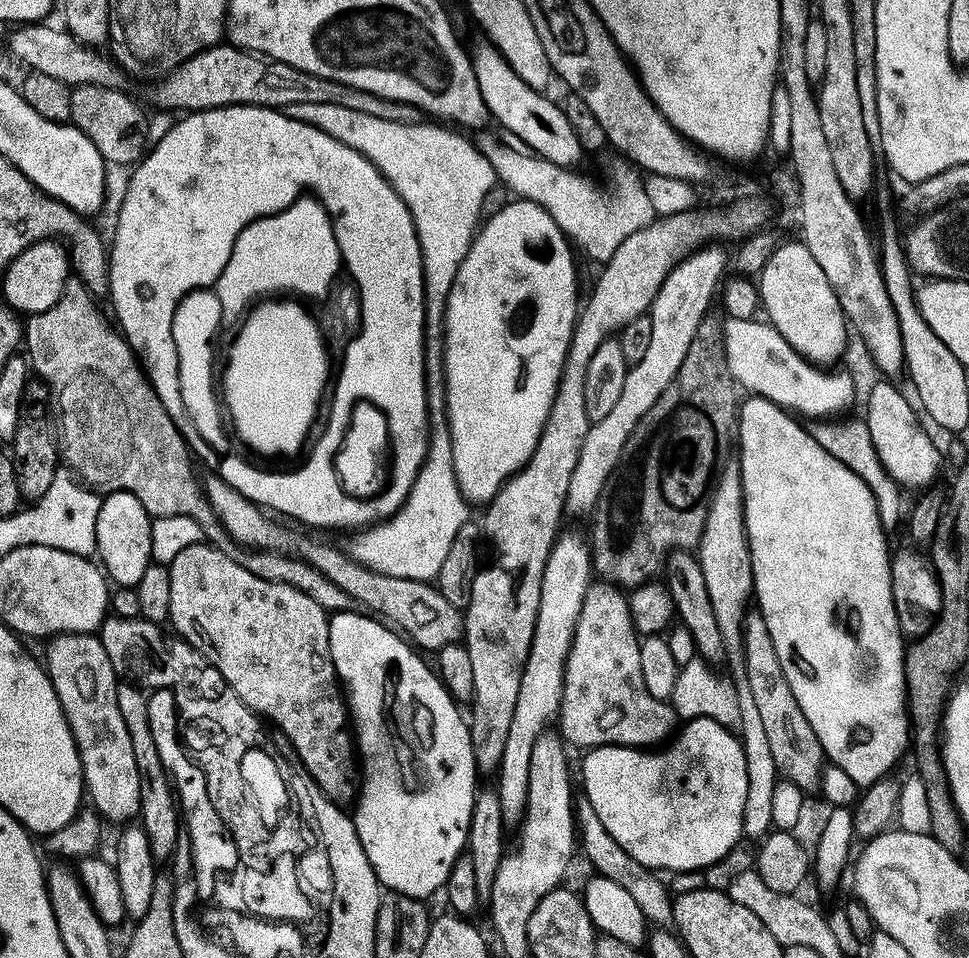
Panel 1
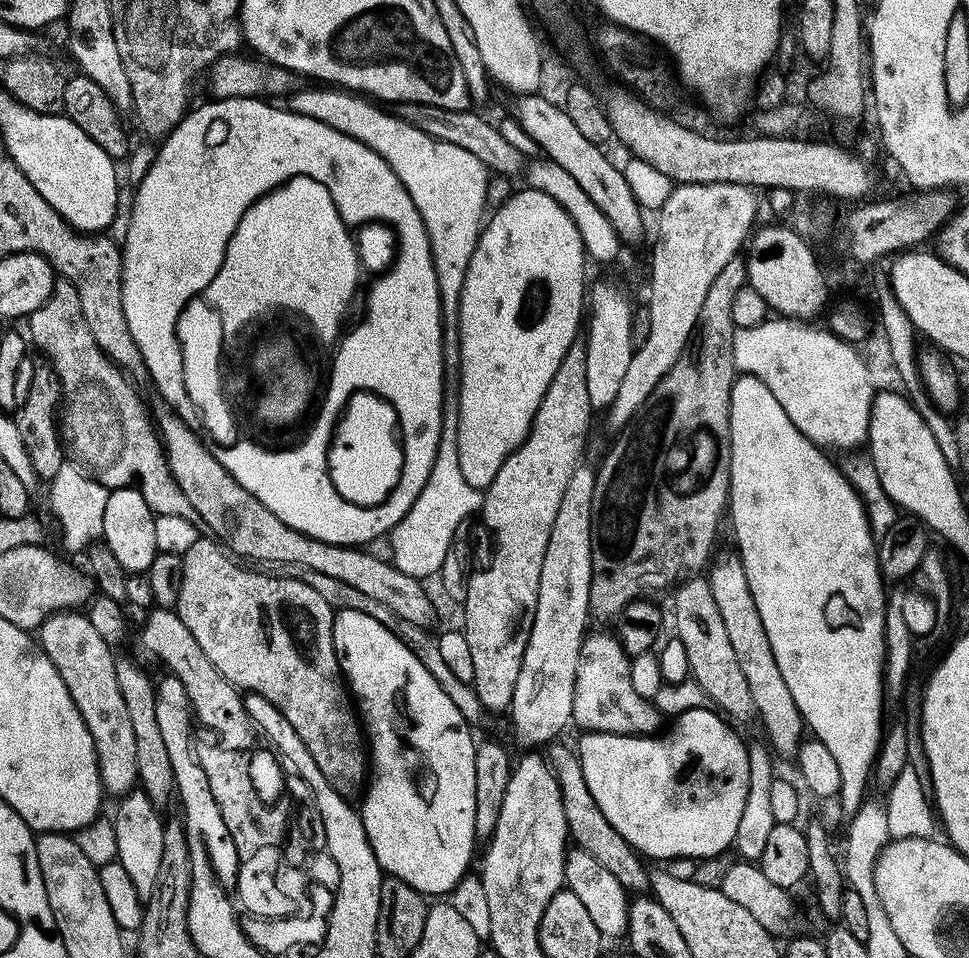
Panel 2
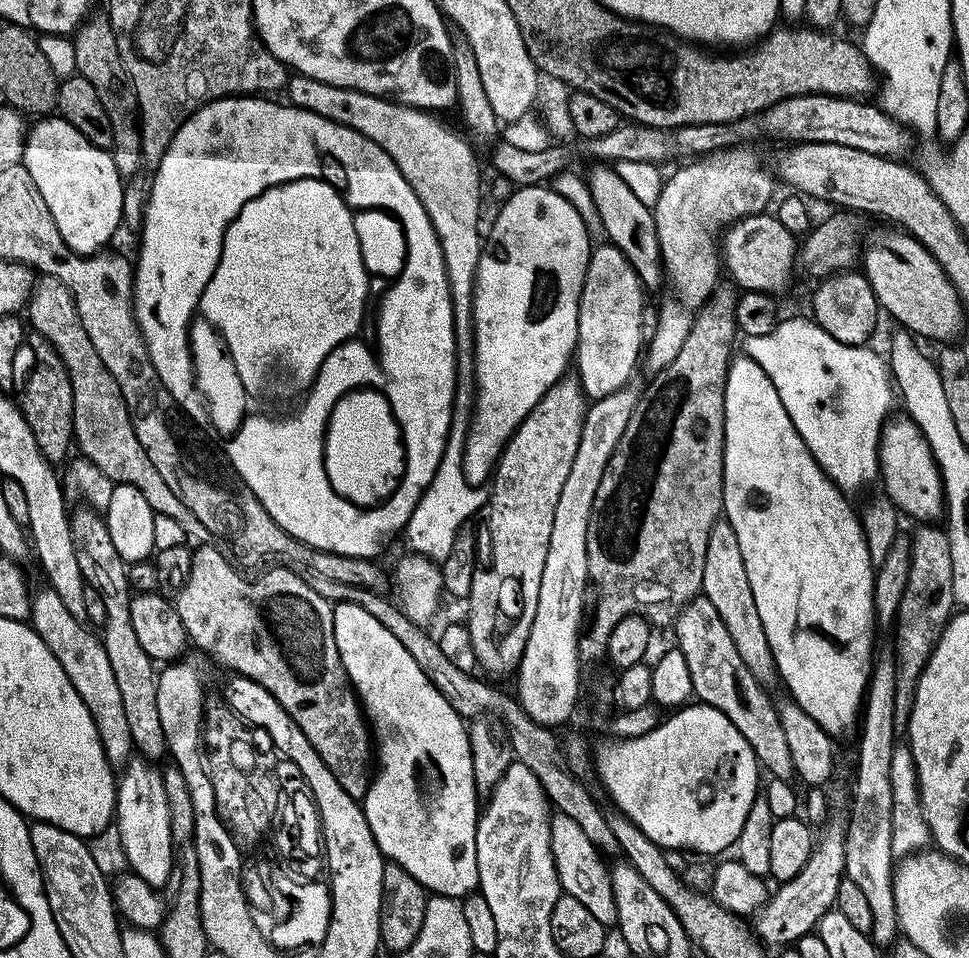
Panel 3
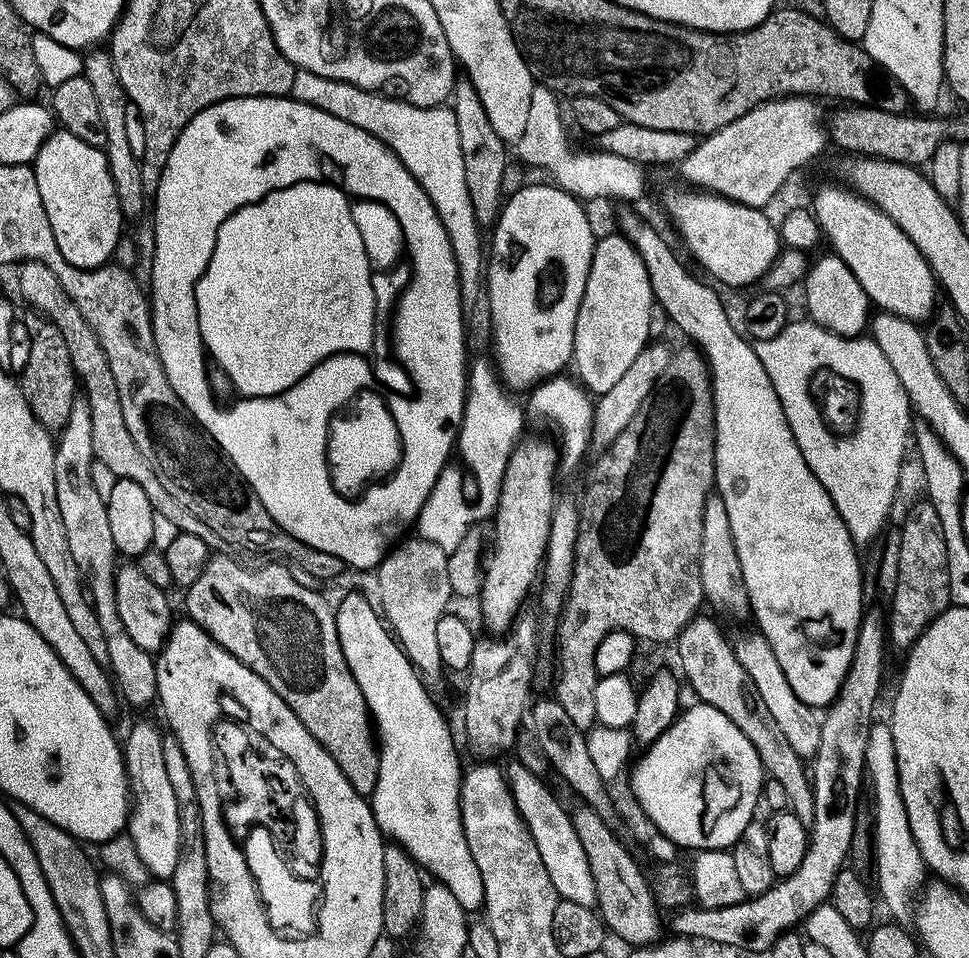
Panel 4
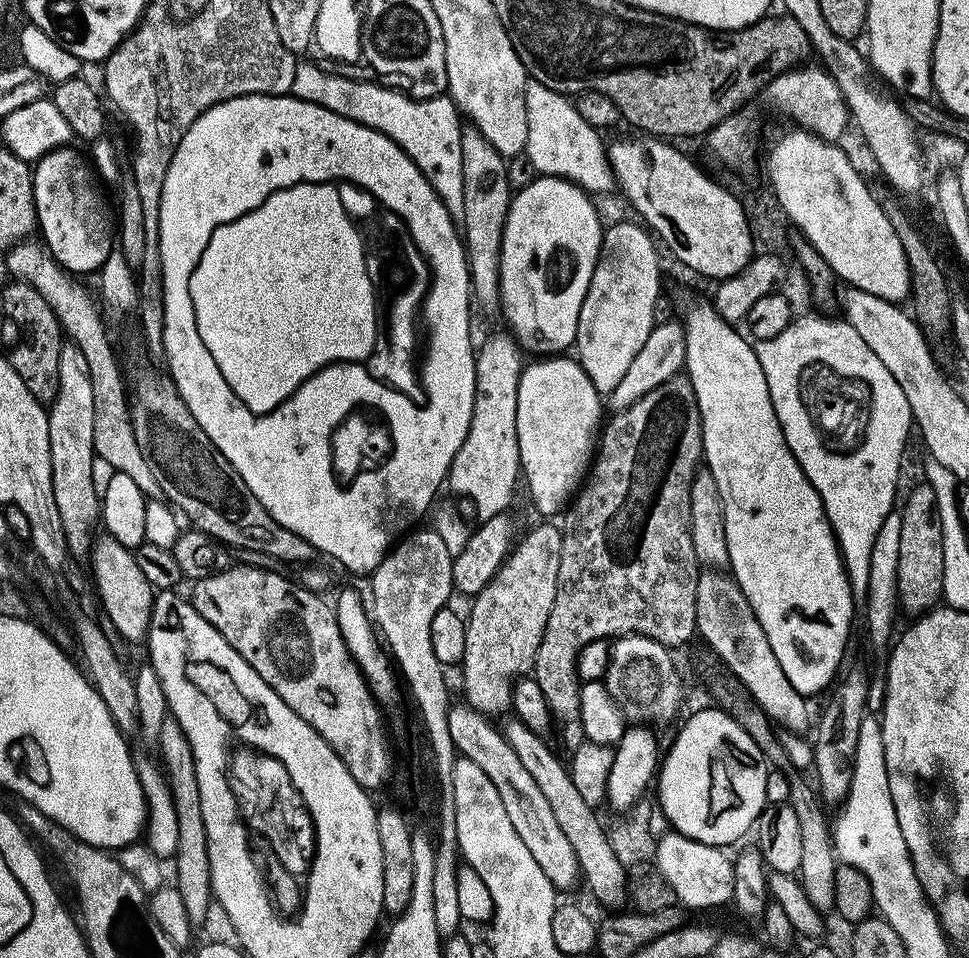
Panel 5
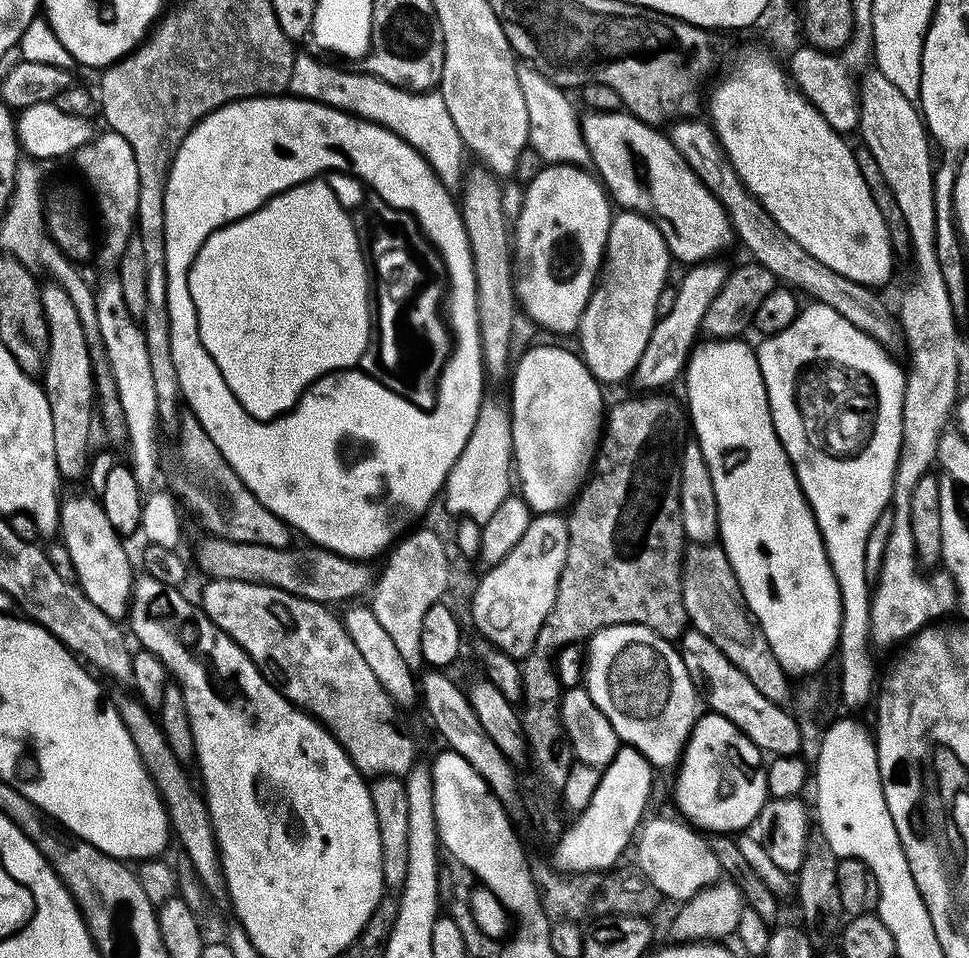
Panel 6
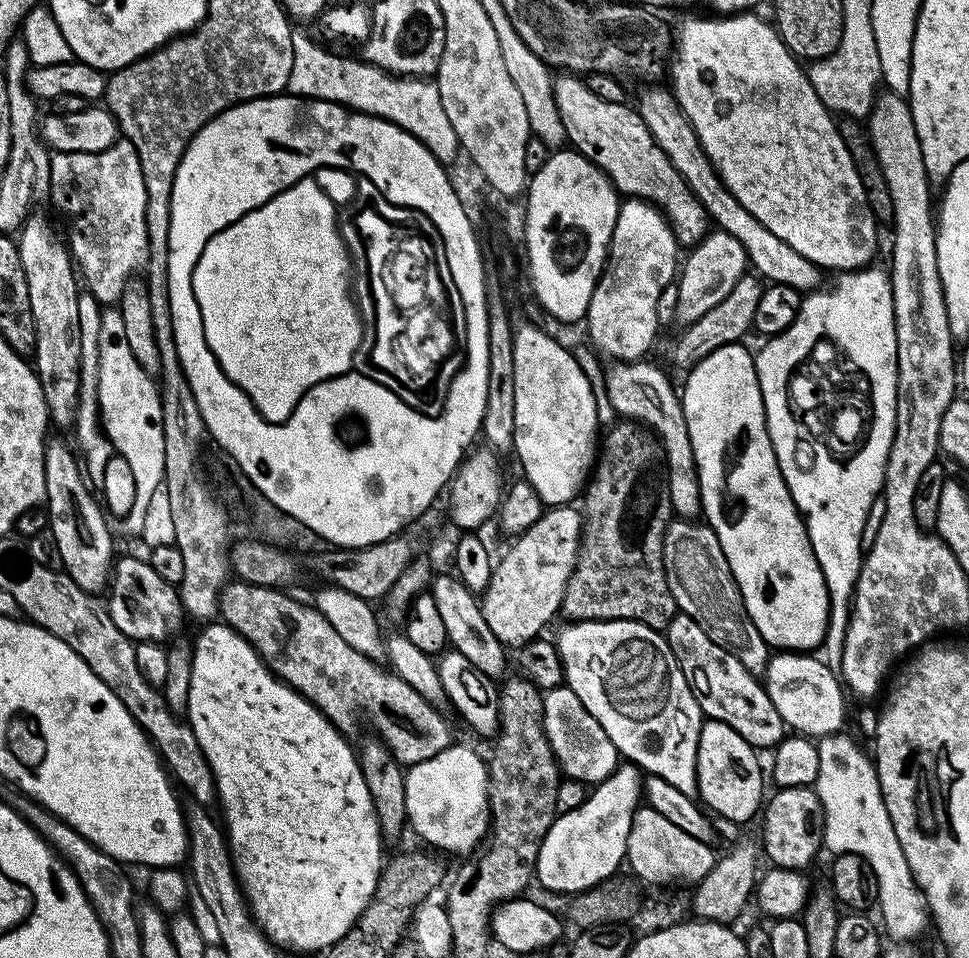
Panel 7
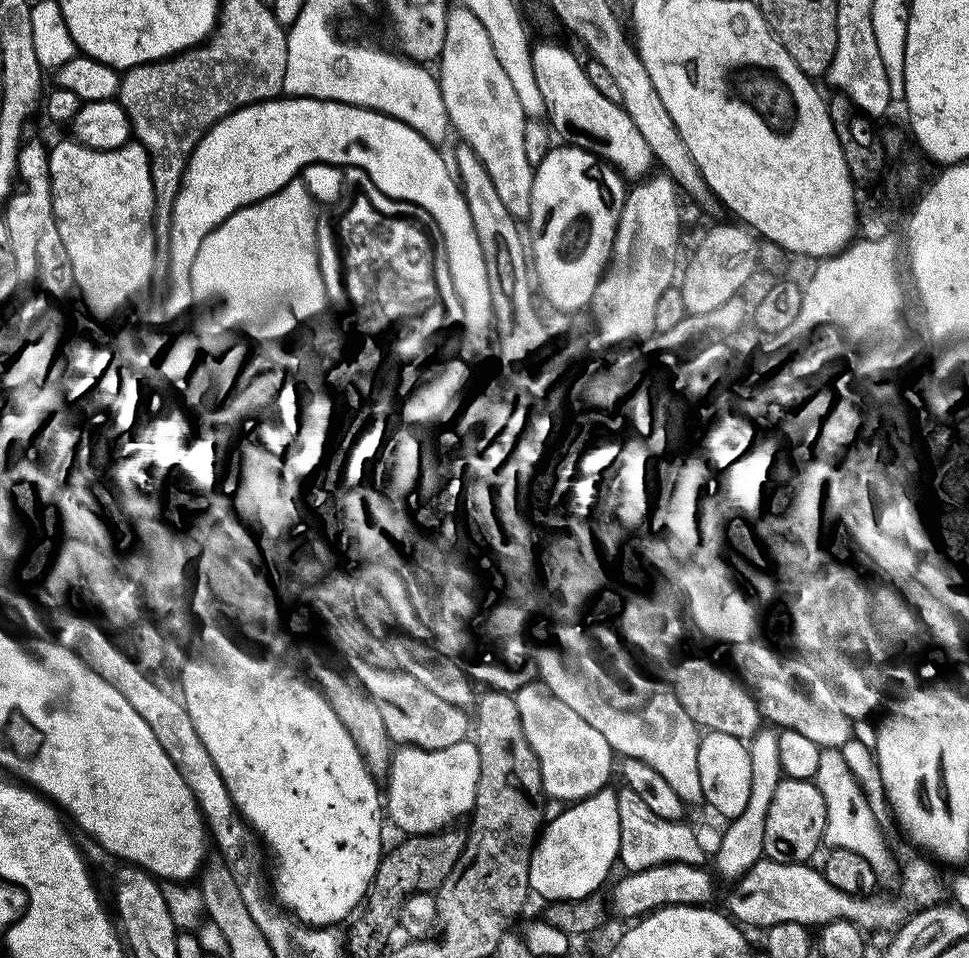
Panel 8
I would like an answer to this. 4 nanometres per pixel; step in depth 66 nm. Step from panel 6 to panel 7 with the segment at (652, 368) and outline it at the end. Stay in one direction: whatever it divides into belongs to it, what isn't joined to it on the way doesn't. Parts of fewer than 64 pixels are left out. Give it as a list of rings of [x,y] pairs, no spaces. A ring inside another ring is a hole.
[[[719,230],[709,231],[708,235],[691,249],[688,257],[683,257],[682,267],[675,281],[678,286],[678,306],[675,323],[687,326],[698,322],[704,314],[718,306],[718,302],[726,298],[730,290],[745,273],[749,271],[750,265],[748,255],[738,242],[730,234]]]

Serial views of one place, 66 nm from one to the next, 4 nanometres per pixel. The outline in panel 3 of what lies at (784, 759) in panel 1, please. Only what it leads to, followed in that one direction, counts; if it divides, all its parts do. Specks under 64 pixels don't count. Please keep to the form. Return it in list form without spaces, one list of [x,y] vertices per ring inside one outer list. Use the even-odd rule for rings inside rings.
[[[726,519],[714,522],[710,529],[710,539],[706,542],[706,566],[702,570],[702,595],[710,598],[714,610],[722,614],[722,622],[726,622],[726,631],[738,650],[742,662],[746,662],[746,670],[754,674],[761,684],[768,686],[778,673],[774,654],[770,650],[770,642],[766,642],[766,630],[762,630],[762,618],[758,618],[758,605],[754,603],[754,590],[750,590],[750,578],[746,578],[746,562],[742,562],[742,550],[738,550],[738,534],[734,534],[734,526]]]

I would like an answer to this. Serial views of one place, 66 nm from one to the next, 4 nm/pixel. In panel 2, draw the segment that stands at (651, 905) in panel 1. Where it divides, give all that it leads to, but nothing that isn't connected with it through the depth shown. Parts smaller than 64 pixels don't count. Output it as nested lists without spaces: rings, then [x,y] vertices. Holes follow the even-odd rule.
[[[552,742],[547,745],[546,759],[551,764],[552,773],[556,775],[556,781],[562,790],[562,810],[566,810],[571,843],[588,851],[590,857],[594,858],[599,865],[604,866],[606,870],[610,870],[610,873],[618,878],[618,882],[629,893],[643,893],[649,887],[649,869],[644,868],[645,861],[641,859],[636,849],[628,845],[626,838],[622,838],[622,834],[618,834],[618,830],[614,830],[614,826],[606,822],[606,814],[598,810],[598,802],[594,802],[594,794],[590,794],[590,786],[586,786],[579,755],[573,749],[571,752],[566,745],[560,743]]]

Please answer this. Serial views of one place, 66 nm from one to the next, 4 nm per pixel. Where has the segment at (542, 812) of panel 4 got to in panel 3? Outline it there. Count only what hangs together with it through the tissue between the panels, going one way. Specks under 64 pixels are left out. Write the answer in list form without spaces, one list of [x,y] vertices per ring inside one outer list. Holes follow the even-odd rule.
[[[555,811],[549,817],[551,828],[551,854],[554,855],[555,872],[558,874],[561,891],[584,905],[584,908],[605,926],[616,920],[616,907],[612,896],[612,877],[607,865],[600,860],[600,851],[590,838],[579,829],[572,818]]]

